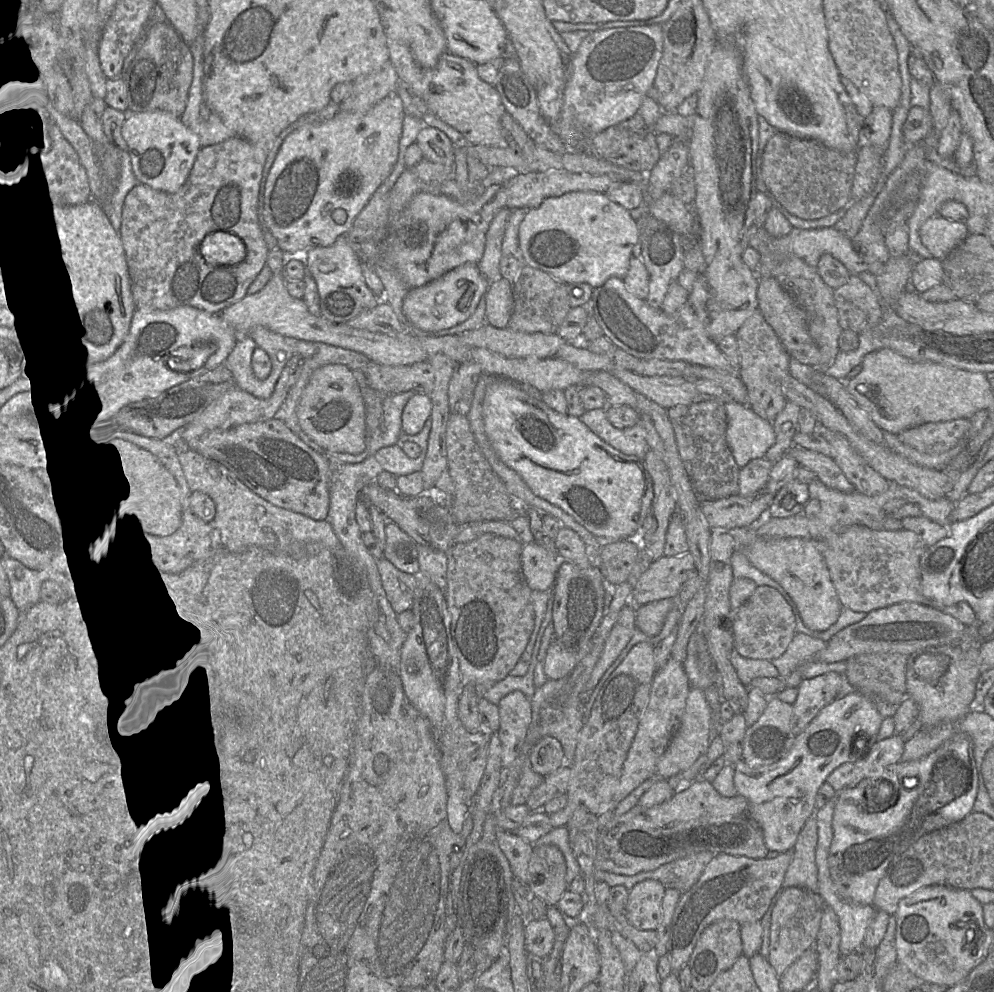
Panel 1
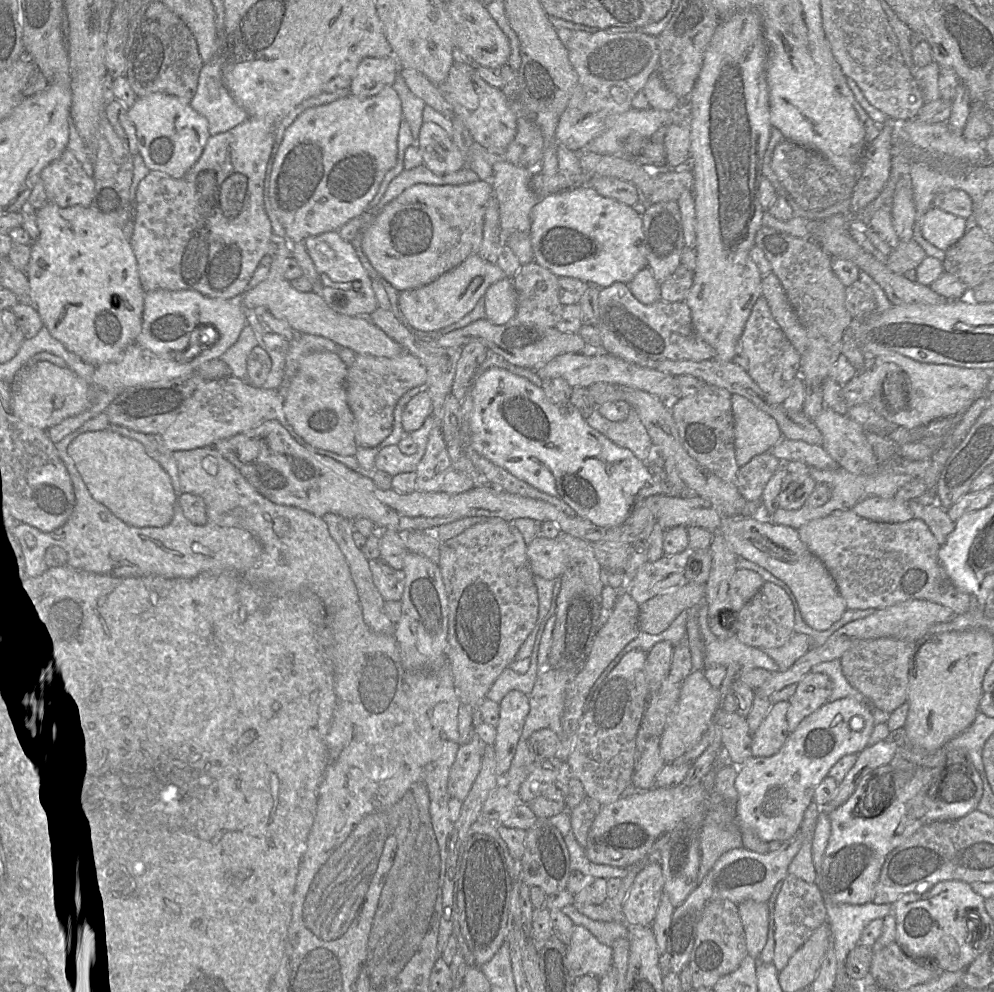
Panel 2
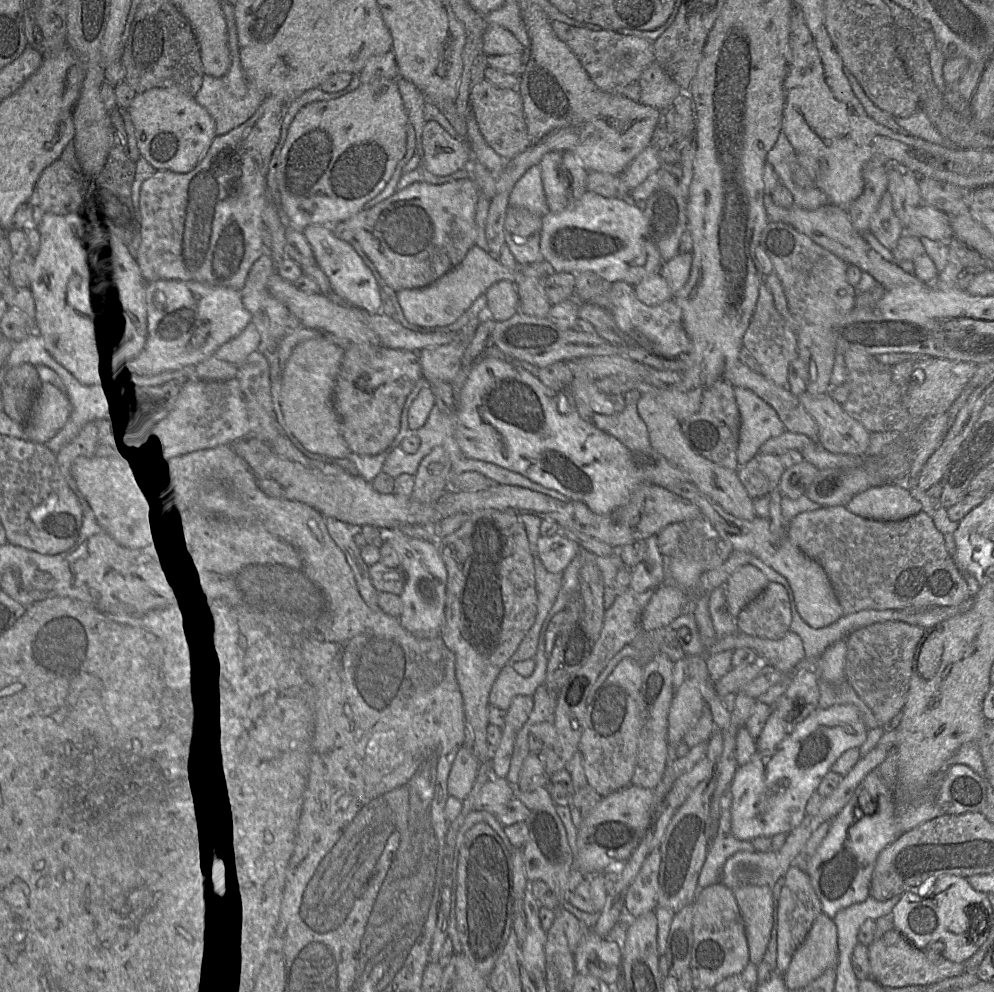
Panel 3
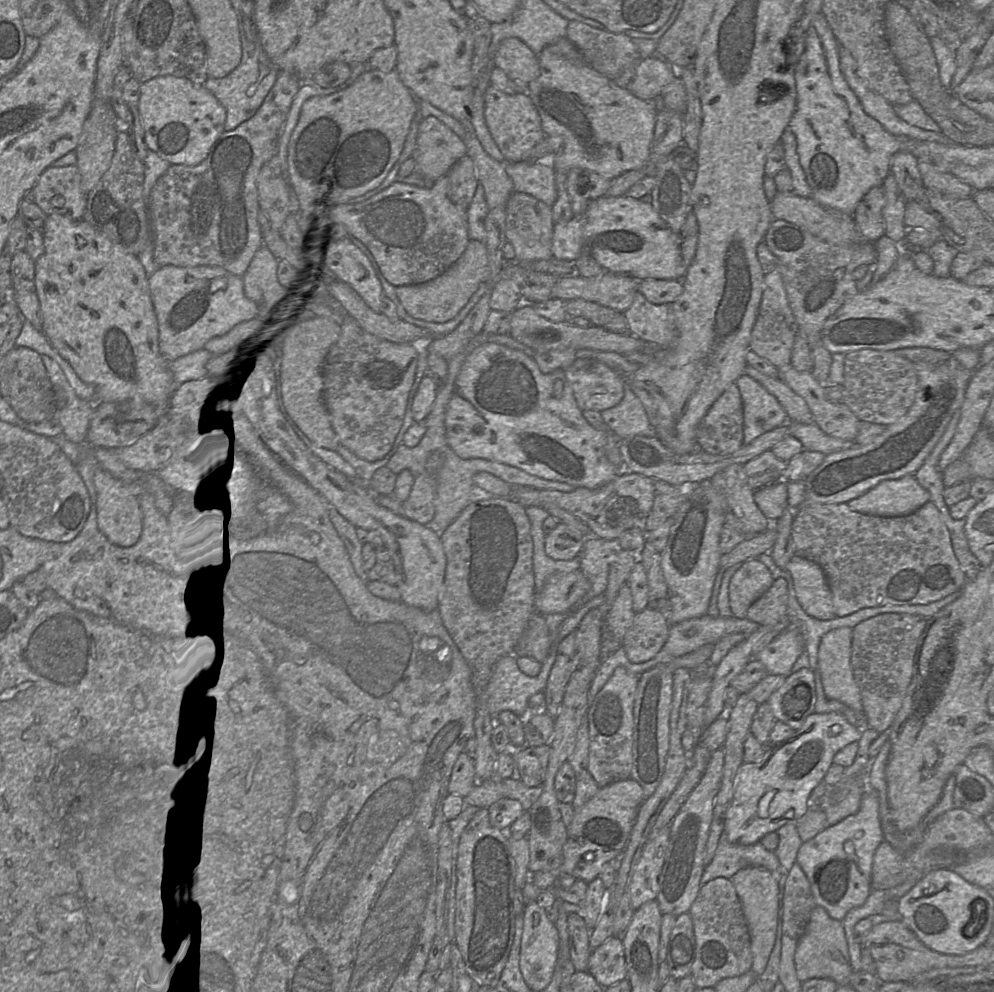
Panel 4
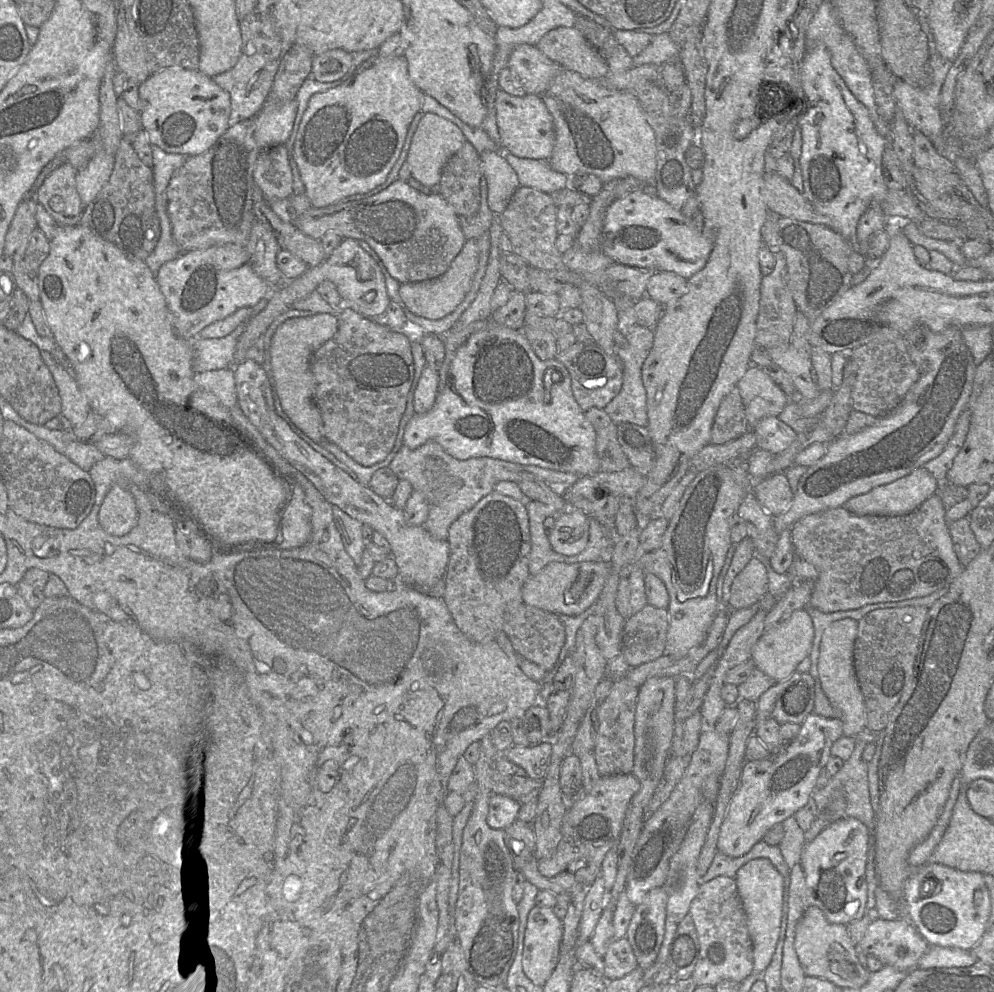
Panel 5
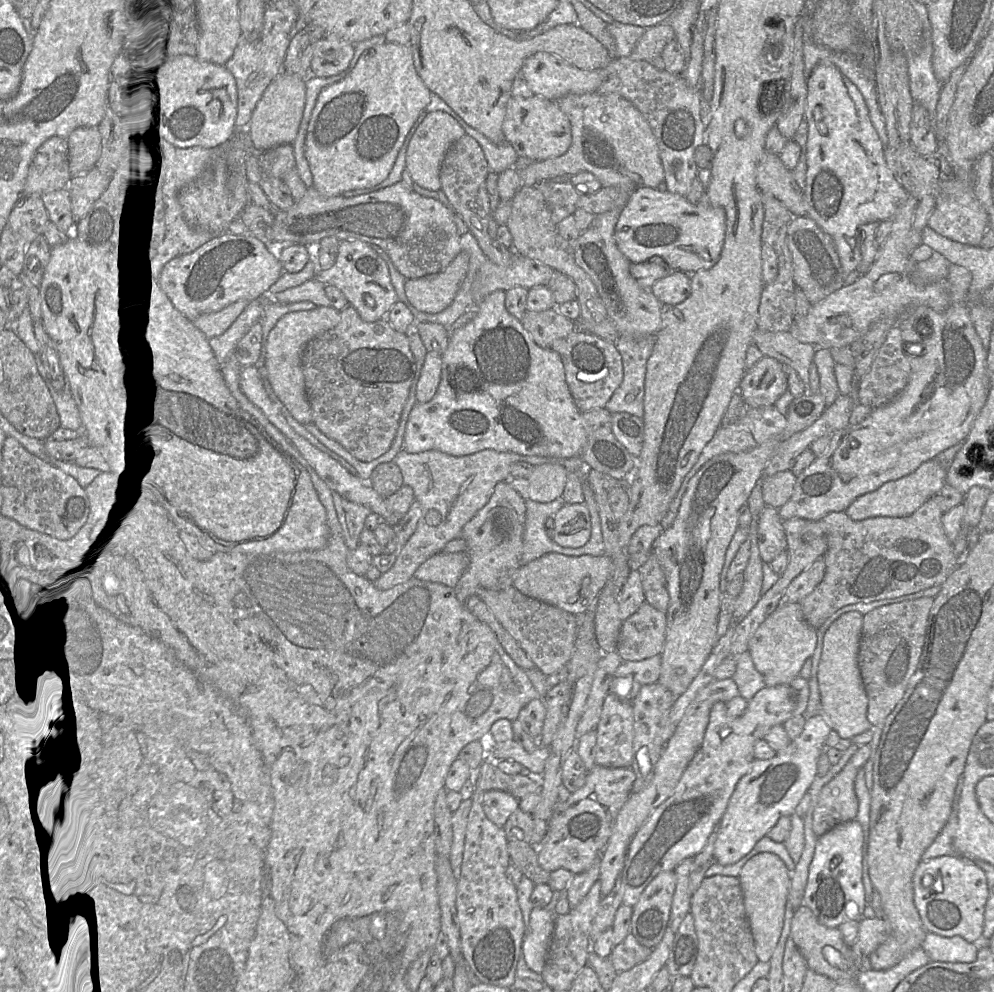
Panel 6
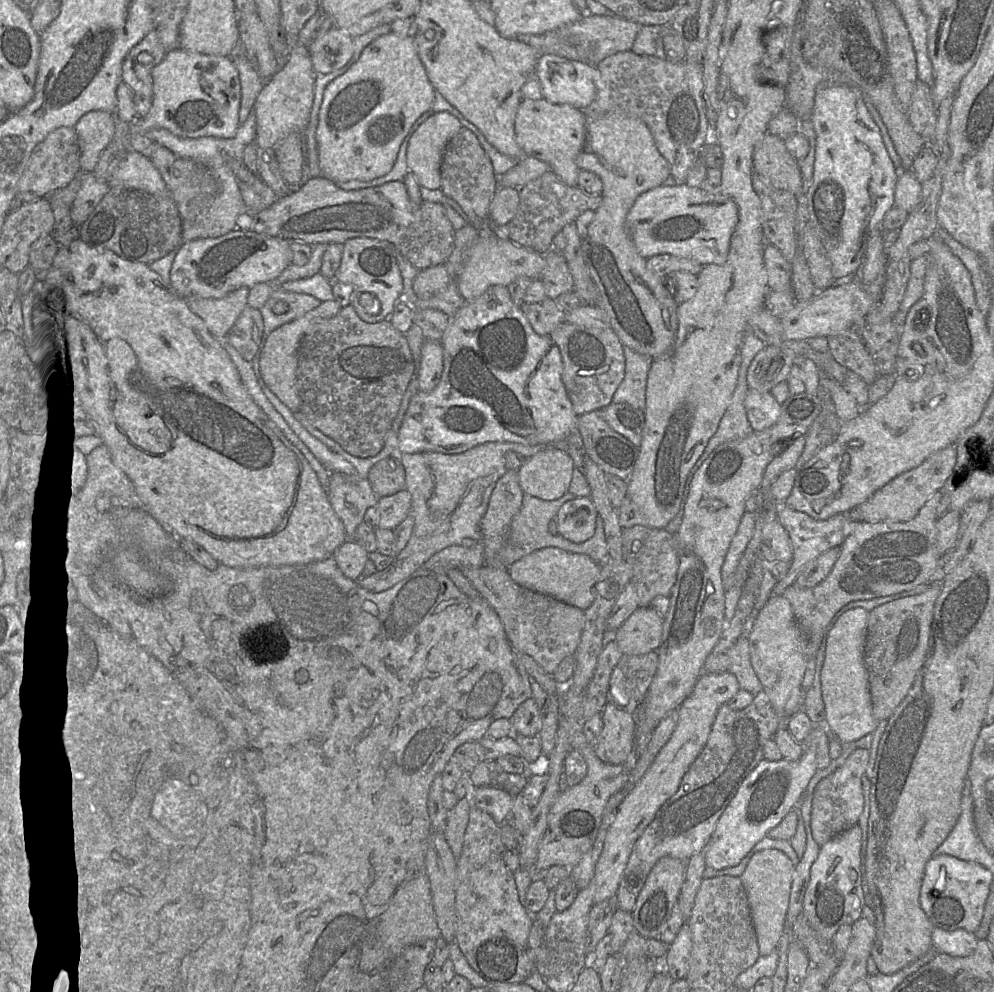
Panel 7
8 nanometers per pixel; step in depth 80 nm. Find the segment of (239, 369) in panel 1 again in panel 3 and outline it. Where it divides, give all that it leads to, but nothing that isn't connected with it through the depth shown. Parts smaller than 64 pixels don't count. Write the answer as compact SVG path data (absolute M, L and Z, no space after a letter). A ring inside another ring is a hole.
M249 322L238 336L224 343L214 356L240 367L247 356L258 349L259 343L260 334L255 324Z

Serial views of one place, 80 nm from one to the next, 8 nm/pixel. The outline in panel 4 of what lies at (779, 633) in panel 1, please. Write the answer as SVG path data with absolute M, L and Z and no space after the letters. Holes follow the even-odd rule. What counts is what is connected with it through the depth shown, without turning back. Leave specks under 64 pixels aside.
M780 578L774 580L769 589L749 607L746 619L760 626L774 625L785 619L787 609L787 583Z

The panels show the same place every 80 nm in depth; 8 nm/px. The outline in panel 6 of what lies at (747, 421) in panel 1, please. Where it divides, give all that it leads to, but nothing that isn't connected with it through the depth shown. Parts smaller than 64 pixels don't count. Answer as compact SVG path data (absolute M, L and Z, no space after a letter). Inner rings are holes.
M763 356L743 376L739 392L748 408L775 405L787 391L787 376L778 360Z

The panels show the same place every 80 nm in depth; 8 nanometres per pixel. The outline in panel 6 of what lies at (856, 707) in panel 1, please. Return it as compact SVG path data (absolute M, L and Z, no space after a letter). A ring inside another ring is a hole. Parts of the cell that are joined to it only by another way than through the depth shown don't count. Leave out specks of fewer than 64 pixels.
M823 714L807 718L802 733L791 740L788 747L766 760L754 760L750 770L739 780L731 795L727 808L717 827L717 838L714 844L714 861L721 865L731 865L748 854L755 844L783 816L791 816L813 780L817 776L817 762L823 751L825 742L832 728Z

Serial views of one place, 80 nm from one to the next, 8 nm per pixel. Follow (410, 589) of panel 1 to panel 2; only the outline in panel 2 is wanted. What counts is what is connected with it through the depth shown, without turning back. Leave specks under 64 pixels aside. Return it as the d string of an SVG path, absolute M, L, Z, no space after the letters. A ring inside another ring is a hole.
M381 557L369 561L369 566L384 601L401 601L406 580L404 571L392 568Z

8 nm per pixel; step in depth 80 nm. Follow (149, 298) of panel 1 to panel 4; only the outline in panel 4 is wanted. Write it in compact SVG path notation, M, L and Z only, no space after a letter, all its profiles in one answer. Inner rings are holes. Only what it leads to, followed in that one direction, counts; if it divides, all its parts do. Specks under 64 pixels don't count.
M283 70L278 71L274 85L265 97L259 109L250 119L241 123L233 130L224 131L210 149L207 157L198 165L187 166L183 164L171 164L167 171L157 180L151 190L147 204L152 231L153 259L159 267L166 265L174 265L179 267L219 266L234 275L240 277L244 276L256 251L262 245L264 245L263 237L258 223L258 213L261 208L259 205L257 178L262 166L278 152L279 139L283 132L286 115L291 106L293 98L300 88L301 83L302 80L300 80L300 78L295 73Z

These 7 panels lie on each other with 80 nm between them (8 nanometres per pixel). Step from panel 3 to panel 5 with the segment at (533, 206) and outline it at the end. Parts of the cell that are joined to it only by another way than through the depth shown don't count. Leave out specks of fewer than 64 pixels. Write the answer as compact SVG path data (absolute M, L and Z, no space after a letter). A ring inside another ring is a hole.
M510 153L503 157L517 173L520 186L552 194L570 183L570 177L553 170L546 159L520 158Z

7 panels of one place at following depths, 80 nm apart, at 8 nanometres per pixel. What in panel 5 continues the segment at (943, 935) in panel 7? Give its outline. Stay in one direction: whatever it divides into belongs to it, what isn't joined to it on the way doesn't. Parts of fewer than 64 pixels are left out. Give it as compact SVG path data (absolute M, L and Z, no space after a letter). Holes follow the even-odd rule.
M930 946L926 953L921 957L917 968L968 967L975 964L977 961L977 957L971 950Z

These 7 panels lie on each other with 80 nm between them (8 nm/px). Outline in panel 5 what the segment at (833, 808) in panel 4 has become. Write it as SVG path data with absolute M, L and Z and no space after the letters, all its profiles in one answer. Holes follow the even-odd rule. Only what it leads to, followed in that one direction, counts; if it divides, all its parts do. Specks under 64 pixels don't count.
M856 741L854 751L847 761L844 761L842 768L829 779L827 785L822 789L814 789L812 798L817 808L817 816L813 820L810 828L805 832L806 842L815 839L819 833L824 830L829 822L826 813L826 807L835 791L843 791L847 799L847 807L843 818L855 818L864 823L873 834L874 827L874 811L871 805L869 787L868 787L868 763L866 763L862 754L868 742Z

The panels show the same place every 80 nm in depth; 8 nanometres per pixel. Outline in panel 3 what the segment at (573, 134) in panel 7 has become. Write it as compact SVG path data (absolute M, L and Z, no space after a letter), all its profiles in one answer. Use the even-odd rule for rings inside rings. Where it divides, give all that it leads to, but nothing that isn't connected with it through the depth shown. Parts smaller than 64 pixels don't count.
M484 79L472 88L469 100L481 134L499 156L511 160L530 147L523 102L517 90L499 88Z

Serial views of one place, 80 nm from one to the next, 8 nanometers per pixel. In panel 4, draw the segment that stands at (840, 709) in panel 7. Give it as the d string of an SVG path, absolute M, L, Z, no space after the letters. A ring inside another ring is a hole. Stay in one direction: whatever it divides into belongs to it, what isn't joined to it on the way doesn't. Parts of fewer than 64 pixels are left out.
M853 628L827 632L818 650L818 670L826 695L849 708L863 712L863 702L851 665Z

